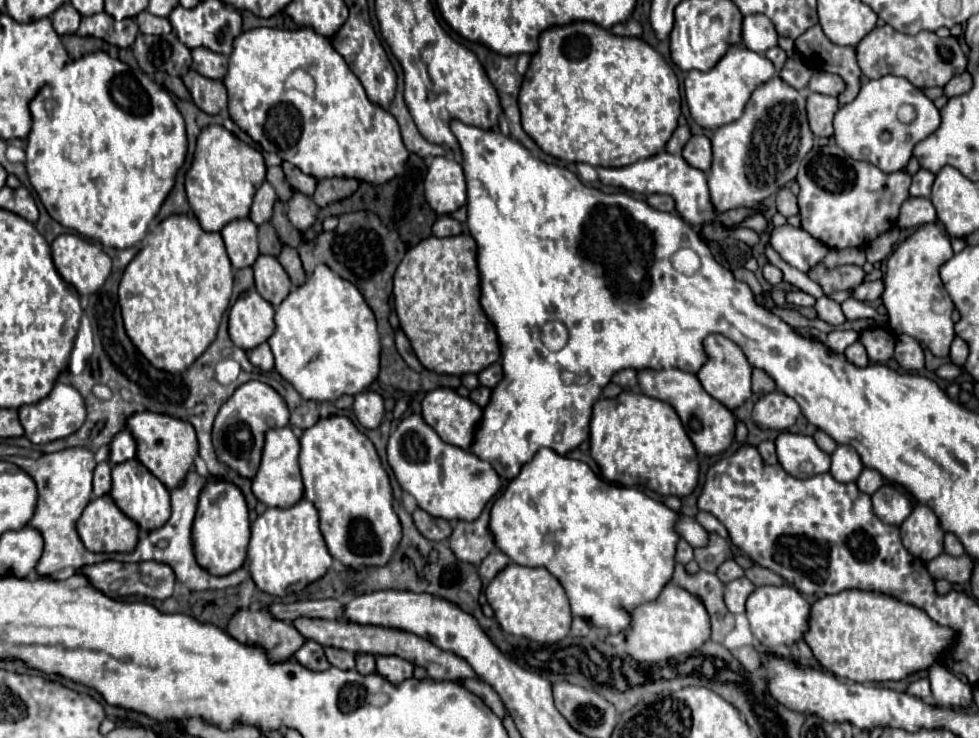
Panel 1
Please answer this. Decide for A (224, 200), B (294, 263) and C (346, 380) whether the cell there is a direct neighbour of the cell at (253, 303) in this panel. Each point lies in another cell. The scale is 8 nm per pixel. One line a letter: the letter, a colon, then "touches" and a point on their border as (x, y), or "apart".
A: apart
B: apart
C: touches (274, 325)

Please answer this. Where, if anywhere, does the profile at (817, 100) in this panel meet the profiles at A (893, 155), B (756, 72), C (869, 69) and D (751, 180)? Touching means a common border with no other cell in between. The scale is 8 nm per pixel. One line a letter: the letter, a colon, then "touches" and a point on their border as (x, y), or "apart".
A: touches (833, 119)
B: apart
C: apart
D: touches (807, 117)

